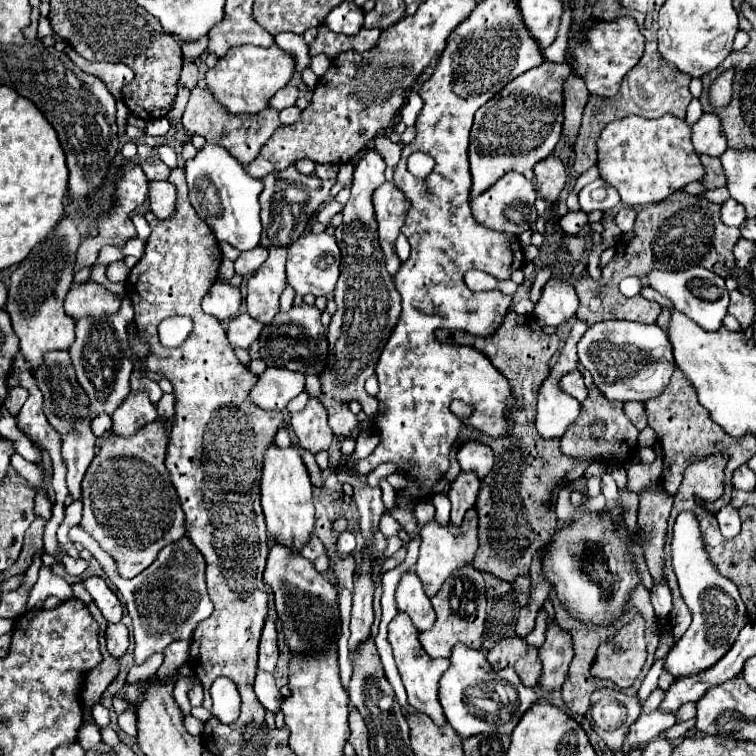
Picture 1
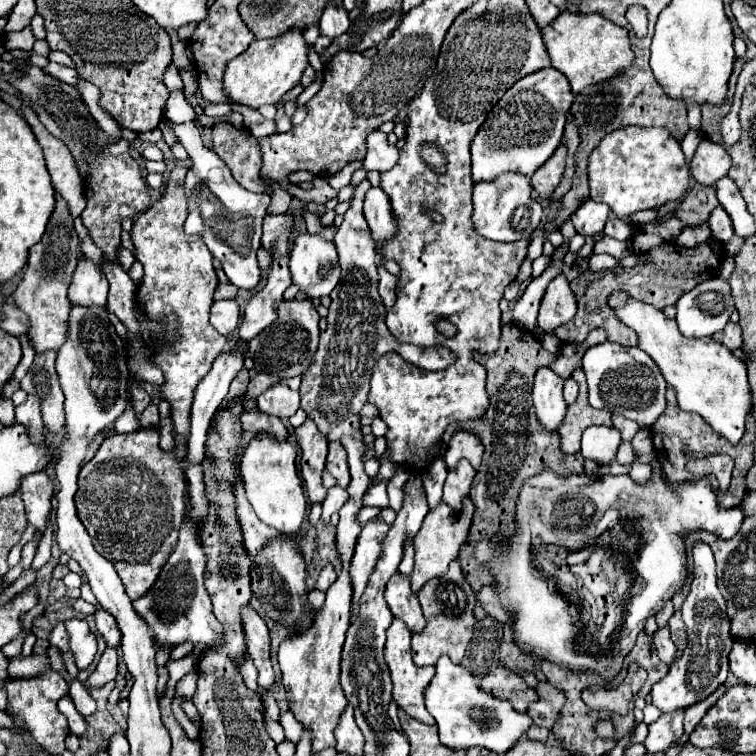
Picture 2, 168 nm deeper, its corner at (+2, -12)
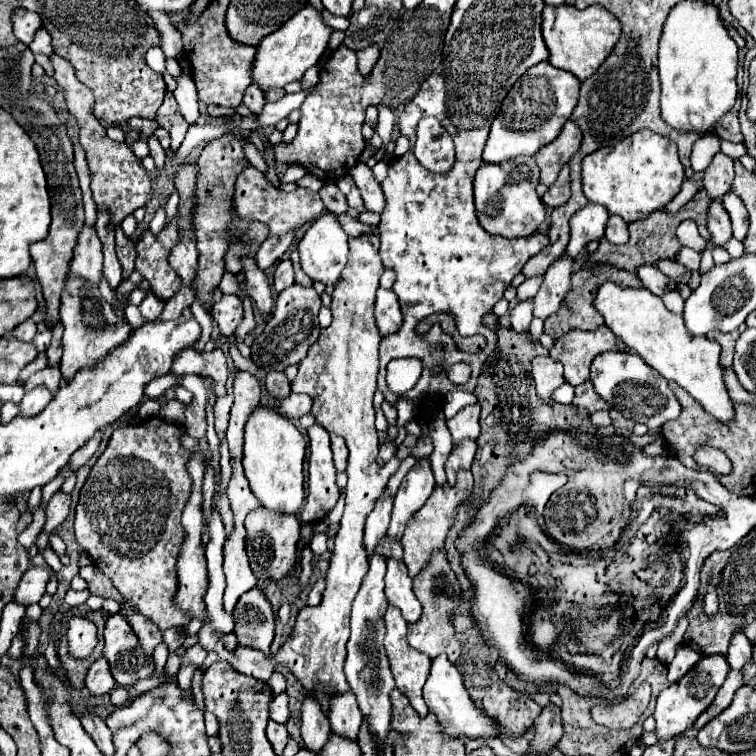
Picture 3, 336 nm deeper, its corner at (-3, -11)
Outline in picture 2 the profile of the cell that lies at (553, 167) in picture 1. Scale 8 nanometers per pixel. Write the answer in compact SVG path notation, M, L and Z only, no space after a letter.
M561 142L553 152L553 156L531 176L531 186L539 192L541 198L549 198L555 186L559 184L561 174L565 170L565 154L567 154L567 146L565 142Z

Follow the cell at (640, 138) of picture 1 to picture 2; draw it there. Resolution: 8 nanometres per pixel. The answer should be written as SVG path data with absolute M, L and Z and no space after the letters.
M625 126L621 130L615 130L613 134L605 136L605 140L601 140L601 144L591 152L587 174L589 174L589 190L591 190L589 198L607 204L617 218L627 218L639 210L673 204L681 200L683 194L689 190L689 168L685 166L681 144L673 140L673 136L669 136L665 128Z

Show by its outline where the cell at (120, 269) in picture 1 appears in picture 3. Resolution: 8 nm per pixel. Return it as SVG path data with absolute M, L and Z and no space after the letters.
M56 53L50 55L50 61L54 67L56 83L66 91L68 111L78 119L78 125L80 125L80 145L86 153L86 161L90 167L90 175L92 175L90 187L92 187L96 207L98 207L98 211L100 209L108 211L110 227L116 229L138 207L146 207L146 203L152 197L152 179L148 177L146 169L142 167L138 157L132 153L128 143L116 143L106 135L106 127L92 113L92 103L94 103L92 91L76 79L74 67L70 67L70 63L66 63L66 59L62 59Z

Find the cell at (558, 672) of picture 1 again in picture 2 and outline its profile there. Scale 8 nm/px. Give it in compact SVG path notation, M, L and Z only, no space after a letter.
M539 682L537 694L539 694L539 700L529 704L527 714L531 716L533 724L551 730L565 704L565 696L559 696L557 688L553 688L549 682Z

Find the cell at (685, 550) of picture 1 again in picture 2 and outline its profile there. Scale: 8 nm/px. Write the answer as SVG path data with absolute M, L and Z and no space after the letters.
M697 542L693 548L693 570L695 578L691 582L689 596L683 602L683 622L687 626L689 634L689 646L685 648L683 656L669 668L669 674L659 680L653 690L653 706L657 706L663 714L689 708L701 700L705 700L709 694L721 686L729 674L729 648L733 644L733 638L729 634L729 620L725 614L725 600L717 588L717 576L715 576L715 558L707 544Z

